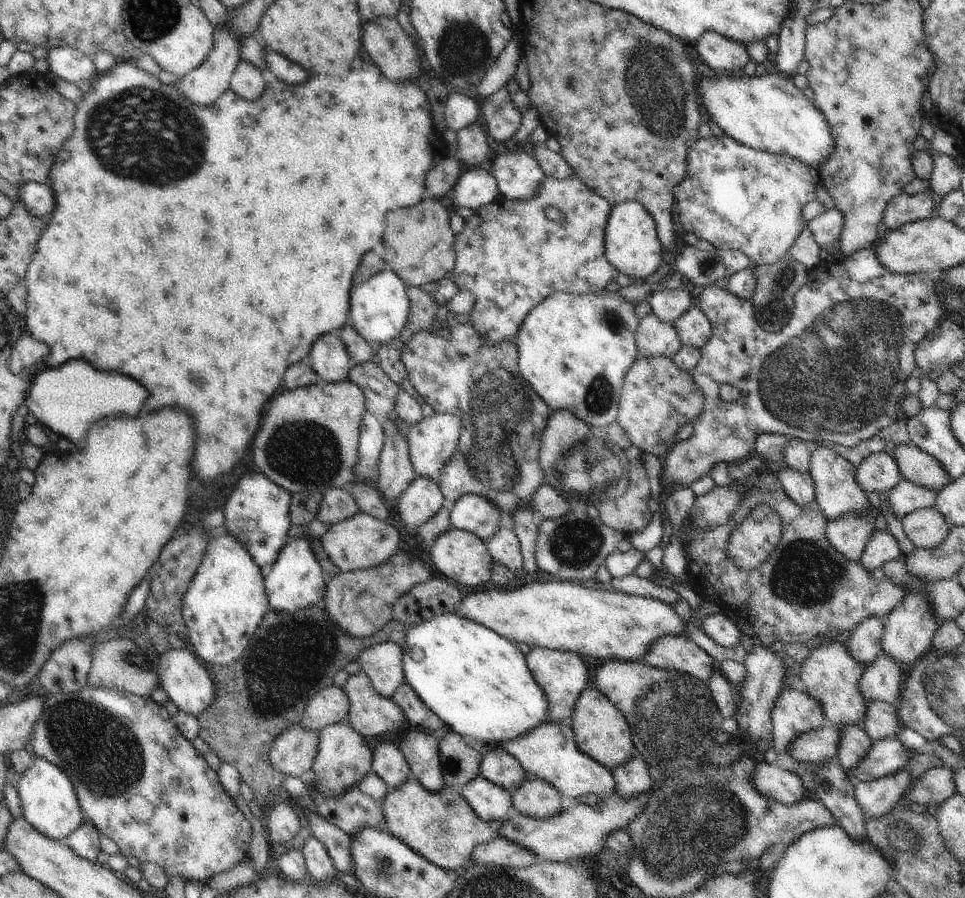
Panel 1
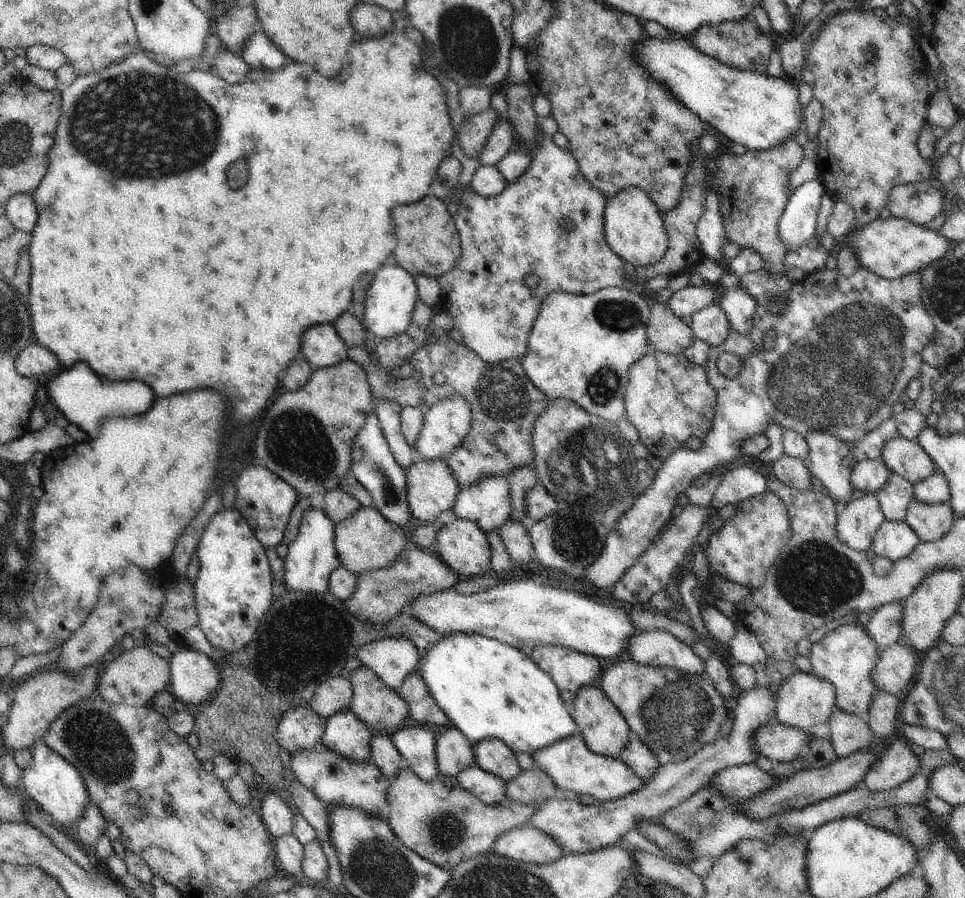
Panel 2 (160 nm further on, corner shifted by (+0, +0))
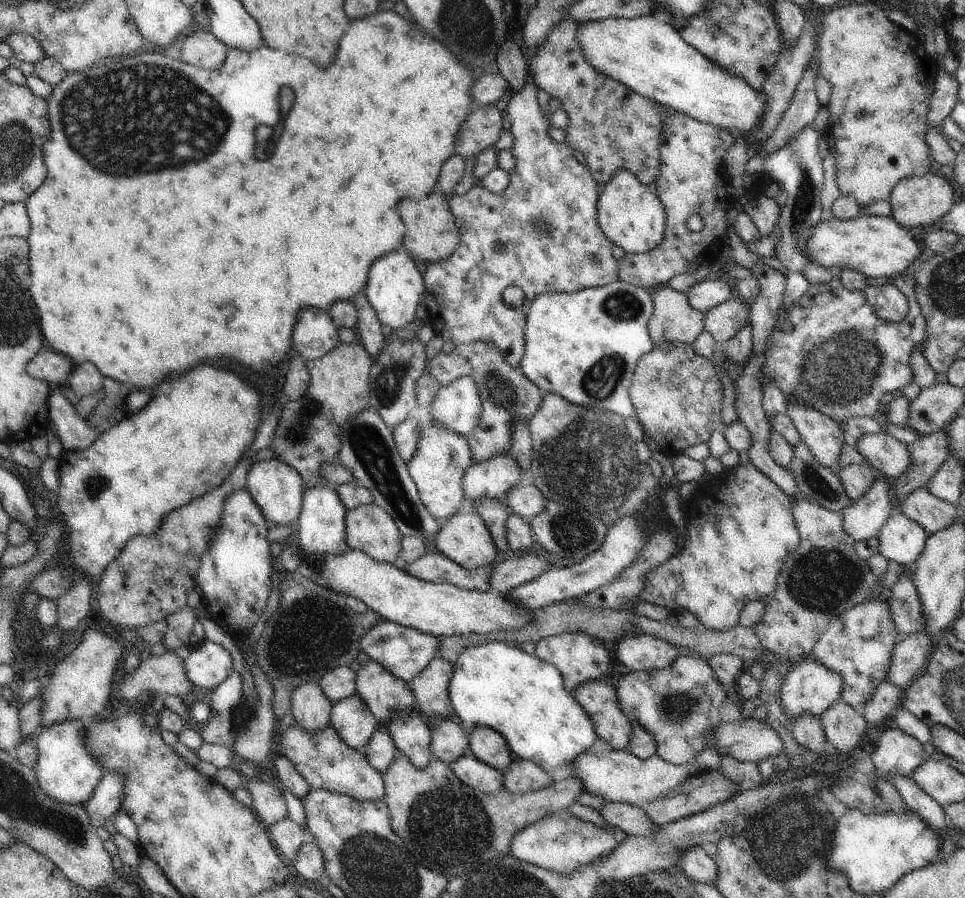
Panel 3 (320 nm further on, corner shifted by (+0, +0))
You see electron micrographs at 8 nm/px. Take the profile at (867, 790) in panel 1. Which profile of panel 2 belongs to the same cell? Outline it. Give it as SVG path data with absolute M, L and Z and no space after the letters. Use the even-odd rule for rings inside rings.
M899 737L888 745L867 770L865 788L871 791L892 790L916 775L921 766L918 755L905 737Z

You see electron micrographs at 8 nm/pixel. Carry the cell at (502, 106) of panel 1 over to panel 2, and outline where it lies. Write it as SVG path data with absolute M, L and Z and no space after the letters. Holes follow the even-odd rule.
M502 115L480 153L478 158L480 164L496 165L510 149L515 147L516 138L510 120Z

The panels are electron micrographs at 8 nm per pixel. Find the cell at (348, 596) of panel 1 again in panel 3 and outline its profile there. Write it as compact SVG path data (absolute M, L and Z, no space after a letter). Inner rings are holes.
M440 552L426 554L415 560L404 570L413 577L421 578L431 583L448 583L459 589L487 593L491 591L491 576L499 562L470 570L462 568L445 554Z

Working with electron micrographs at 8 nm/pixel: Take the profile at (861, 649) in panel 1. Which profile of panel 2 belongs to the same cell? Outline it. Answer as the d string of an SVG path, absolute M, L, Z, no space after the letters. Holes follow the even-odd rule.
M906 600L882 605L865 627L867 633L878 645L878 654L889 649L896 641L903 638L903 612Z

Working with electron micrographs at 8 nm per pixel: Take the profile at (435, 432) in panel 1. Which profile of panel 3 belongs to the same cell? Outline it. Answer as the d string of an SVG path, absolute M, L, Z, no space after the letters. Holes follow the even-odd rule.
M460 377L443 386L429 410L431 421L435 425L470 436L479 425L483 413L476 381L472 377Z

